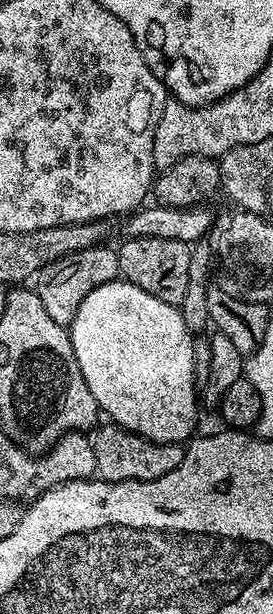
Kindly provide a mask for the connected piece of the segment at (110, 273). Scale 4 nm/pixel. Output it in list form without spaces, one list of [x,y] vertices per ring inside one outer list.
[[[102,244],[92,246],[86,250],[80,250],[60,258],[58,262],[52,262],[41,271],[35,282],[35,289],[39,300],[43,300],[43,308],[47,308],[51,320],[63,327],[70,327],[75,320],[75,312],[79,312],[79,306],[83,300],[87,300],[89,293],[97,286],[108,282],[118,281],[121,269],[117,259],[117,251],[112,245]]]

